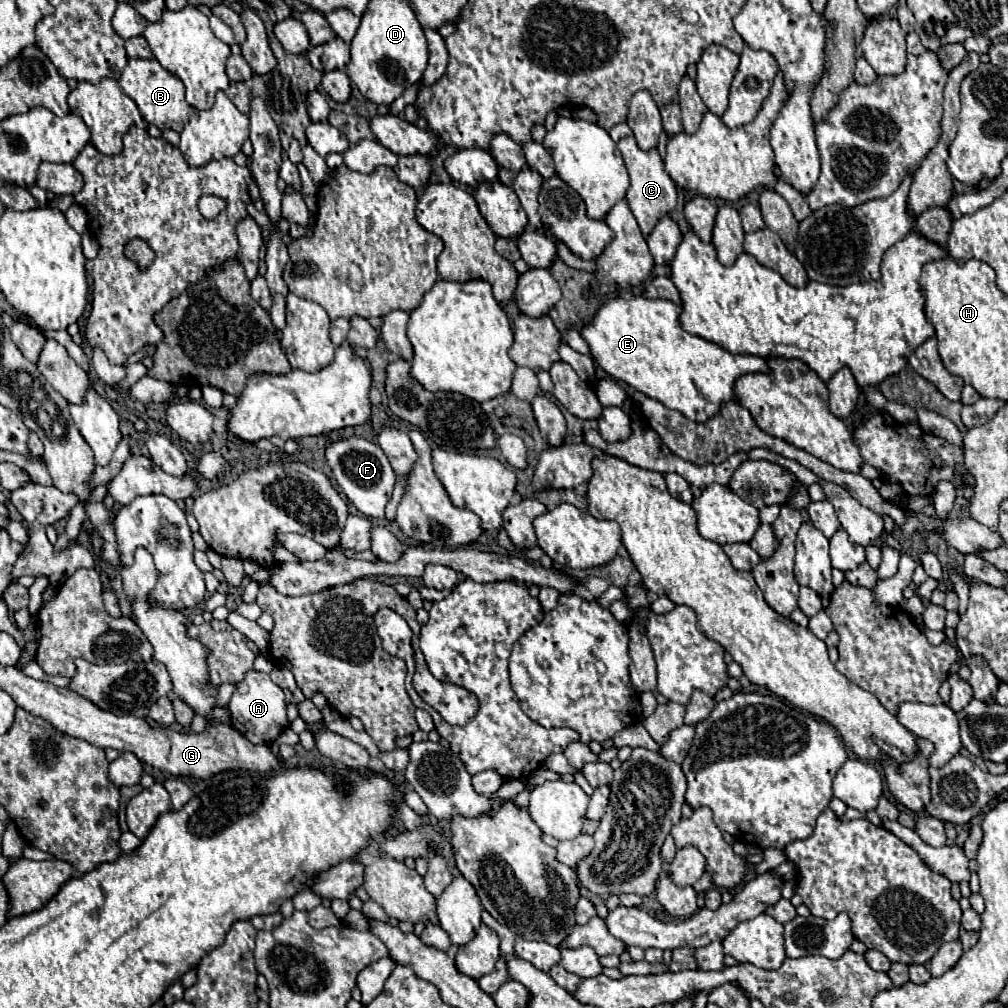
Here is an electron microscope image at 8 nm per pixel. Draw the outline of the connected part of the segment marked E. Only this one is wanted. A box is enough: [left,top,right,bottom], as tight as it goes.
[581,296,769,422]

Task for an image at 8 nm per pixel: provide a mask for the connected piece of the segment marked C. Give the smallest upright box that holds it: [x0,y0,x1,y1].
[617,136,677,236]

